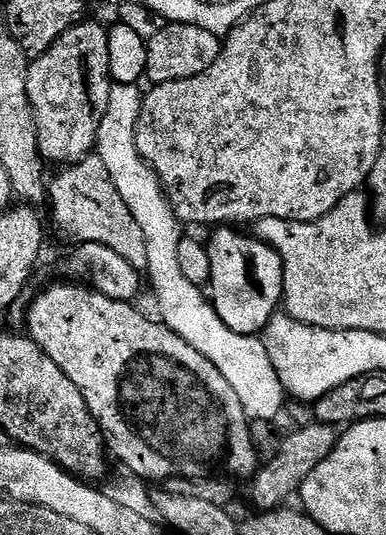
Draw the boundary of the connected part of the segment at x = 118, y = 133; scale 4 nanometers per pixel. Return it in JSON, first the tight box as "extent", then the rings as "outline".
{"extent":[96,83,288,420],"outline":[[[114,83],[111,86],[108,109],[104,113],[104,121],[100,121],[96,154],[104,161],[108,173],[112,173],[112,185],[116,185],[120,197],[124,197],[124,205],[128,205],[132,217],[136,217],[136,225],[140,225],[144,233],[144,241],[148,241],[145,272],[149,286],[151,283],[158,294],[157,314],[168,329],[184,337],[184,341],[188,341],[196,353],[204,353],[204,357],[208,357],[208,361],[212,361],[212,365],[224,373],[228,385],[236,389],[236,397],[240,397],[240,405],[244,405],[247,419],[277,420],[281,411],[283,414],[282,402],[287,402],[288,394],[273,368],[263,340],[258,335],[241,335],[228,329],[228,325],[220,321],[213,302],[204,294],[203,288],[192,285],[192,281],[185,279],[184,272],[180,270],[180,241],[184,237],[184,225],[172,209],[162,180],[144,161],[136,145],[143,98],[143,88],[137,83]]]}

